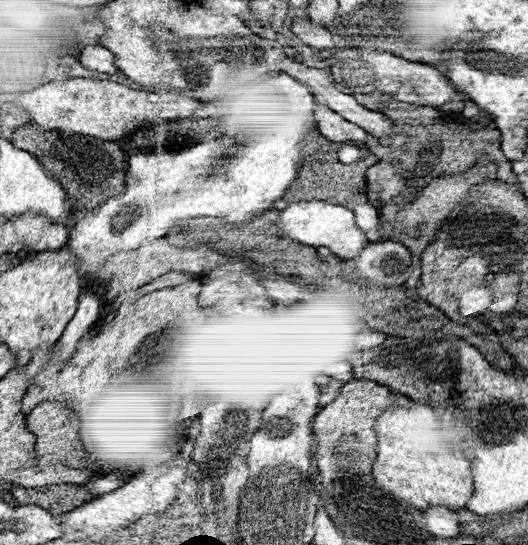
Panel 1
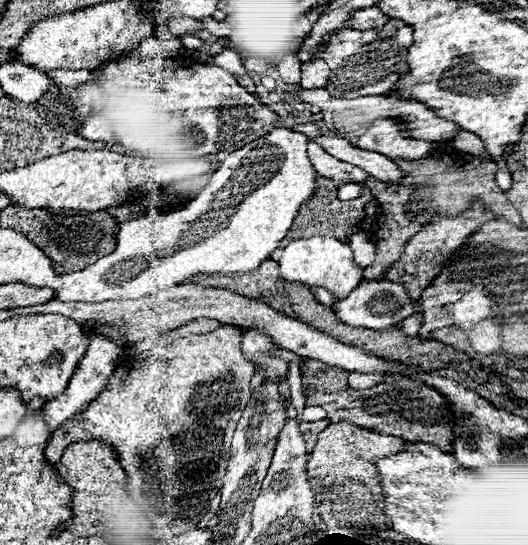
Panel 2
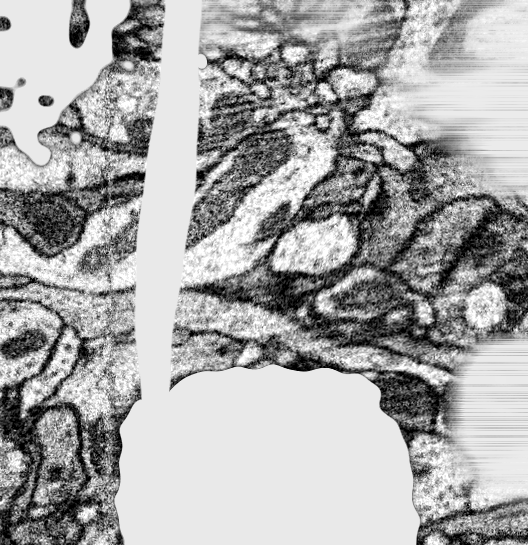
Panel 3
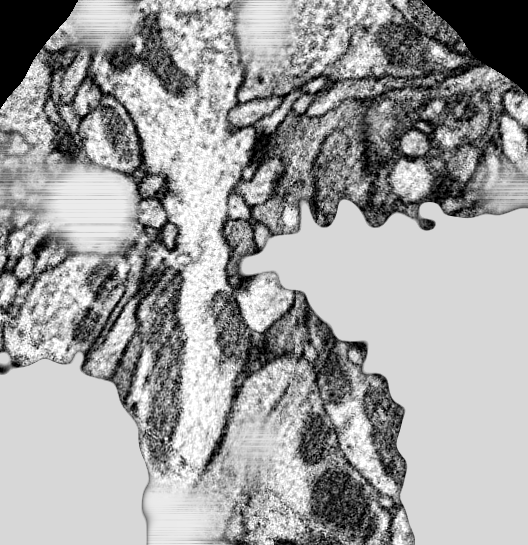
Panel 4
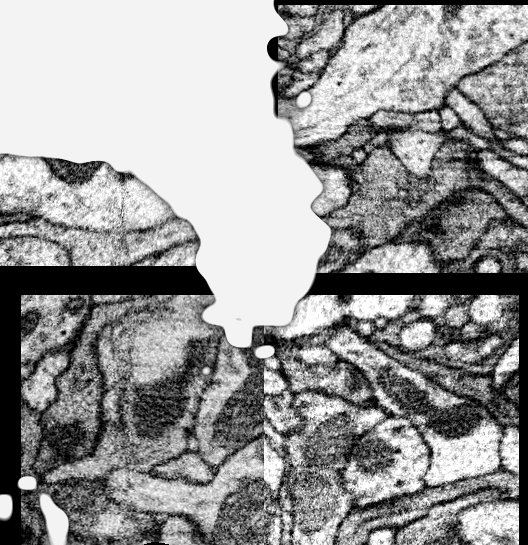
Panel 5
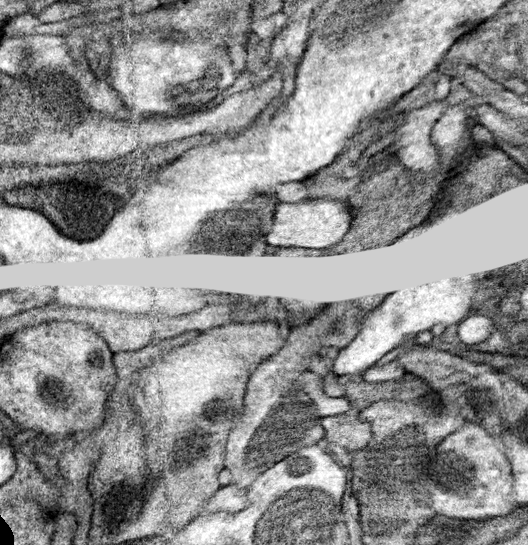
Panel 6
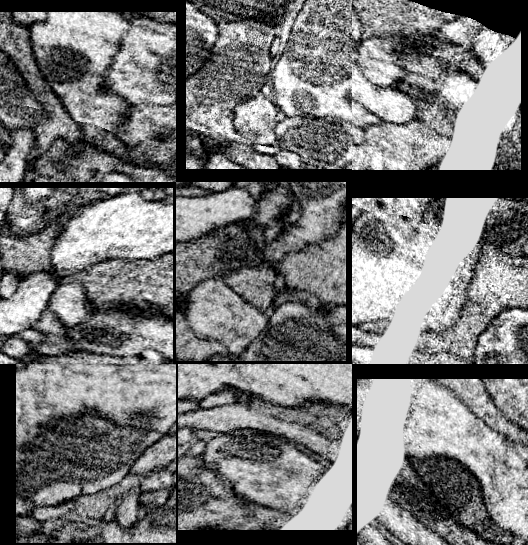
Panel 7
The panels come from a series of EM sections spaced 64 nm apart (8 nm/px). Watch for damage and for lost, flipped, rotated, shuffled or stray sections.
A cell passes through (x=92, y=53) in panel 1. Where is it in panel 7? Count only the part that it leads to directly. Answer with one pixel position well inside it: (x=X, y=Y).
(x=371, y=538)

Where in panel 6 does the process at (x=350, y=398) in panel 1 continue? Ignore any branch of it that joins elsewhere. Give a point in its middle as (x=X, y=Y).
(x=387, y=476)

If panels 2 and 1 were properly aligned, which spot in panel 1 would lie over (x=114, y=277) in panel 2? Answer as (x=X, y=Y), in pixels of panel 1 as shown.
(x=118, y=221)

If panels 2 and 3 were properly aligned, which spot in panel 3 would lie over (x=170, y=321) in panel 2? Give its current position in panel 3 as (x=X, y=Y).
(x=121, y=322)

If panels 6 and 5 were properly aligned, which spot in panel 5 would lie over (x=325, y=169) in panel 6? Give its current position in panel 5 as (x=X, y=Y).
(x=333, y=142)

